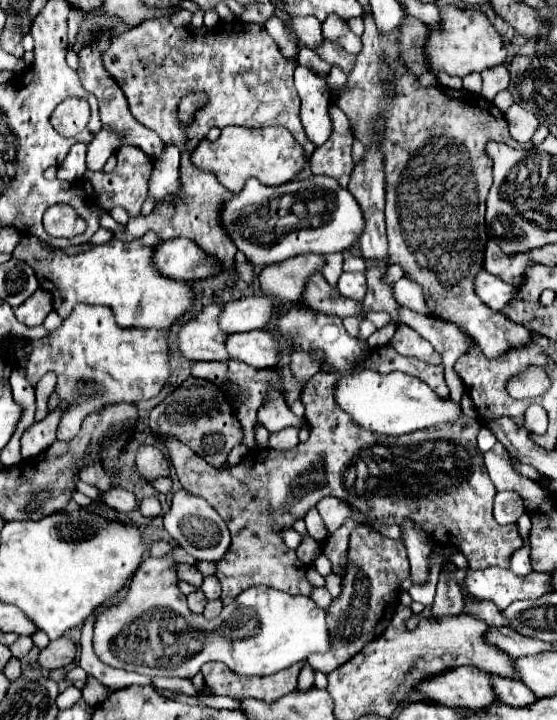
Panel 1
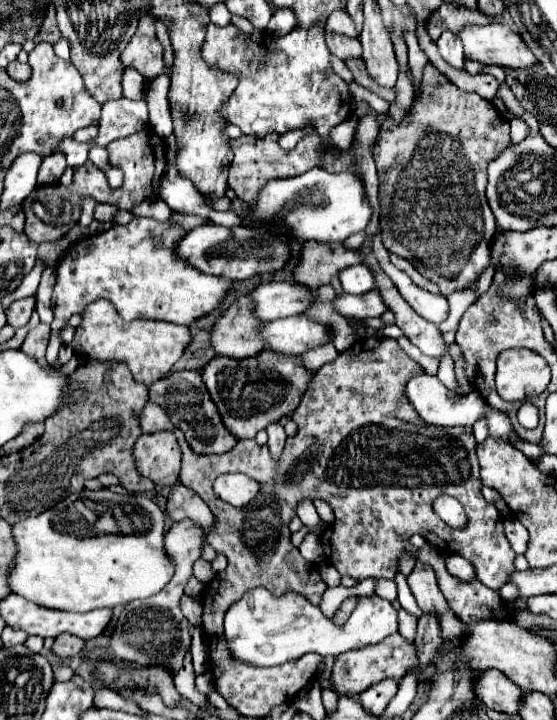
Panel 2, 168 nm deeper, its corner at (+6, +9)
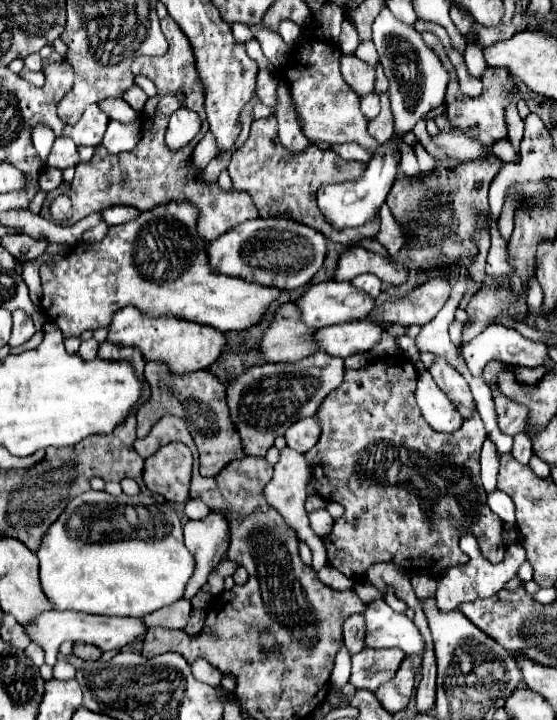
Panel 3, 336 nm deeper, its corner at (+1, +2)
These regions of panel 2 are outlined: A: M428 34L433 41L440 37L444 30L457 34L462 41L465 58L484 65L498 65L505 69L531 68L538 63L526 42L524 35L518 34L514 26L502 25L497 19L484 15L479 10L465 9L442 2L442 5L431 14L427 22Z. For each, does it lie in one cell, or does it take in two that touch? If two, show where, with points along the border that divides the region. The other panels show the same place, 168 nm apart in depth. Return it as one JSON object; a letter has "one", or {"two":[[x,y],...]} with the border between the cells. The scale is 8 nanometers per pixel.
{"A":{"two":[[497,20],[483,25],[468,24],[458,34]]}}

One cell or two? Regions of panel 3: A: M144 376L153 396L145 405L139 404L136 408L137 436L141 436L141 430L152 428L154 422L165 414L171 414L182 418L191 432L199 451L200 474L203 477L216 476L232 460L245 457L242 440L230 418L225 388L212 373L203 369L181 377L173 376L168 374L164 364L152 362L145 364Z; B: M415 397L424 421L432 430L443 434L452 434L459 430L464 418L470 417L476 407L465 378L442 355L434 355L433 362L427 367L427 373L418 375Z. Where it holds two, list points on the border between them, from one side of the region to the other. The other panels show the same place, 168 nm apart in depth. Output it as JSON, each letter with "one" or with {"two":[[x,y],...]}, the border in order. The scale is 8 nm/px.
{"A":"one","B":{"two":[[427,371],[445,395],[463,418]]}}

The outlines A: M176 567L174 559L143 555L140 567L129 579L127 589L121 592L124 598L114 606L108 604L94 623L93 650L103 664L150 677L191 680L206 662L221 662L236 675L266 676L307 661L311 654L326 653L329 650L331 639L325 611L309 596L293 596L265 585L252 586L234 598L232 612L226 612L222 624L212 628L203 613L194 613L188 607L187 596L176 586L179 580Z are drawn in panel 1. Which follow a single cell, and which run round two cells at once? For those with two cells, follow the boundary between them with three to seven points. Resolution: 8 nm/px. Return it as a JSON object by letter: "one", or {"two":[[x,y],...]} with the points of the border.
{"A":"one"}

